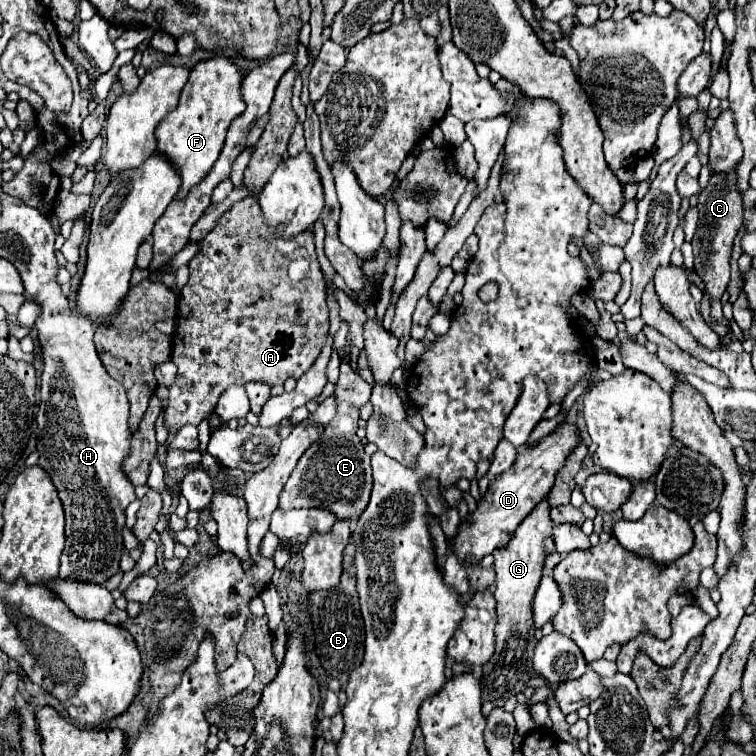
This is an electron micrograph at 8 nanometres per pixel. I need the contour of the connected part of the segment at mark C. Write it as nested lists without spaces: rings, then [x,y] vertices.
[[[731,171],[731,175],[711,175],[709,185],[699,195],[697,207],[699,207],[699,223],[697,223],[697,233],[691,241],[691,245],[693,245],[693,253],[695,253],[695,273],[703,279],[703,283],[707,287],[707,293],[703,295],[703,303],[699,305],[699,311],[707,324],[721,338],[728,333],[729,329],[723,324],[713,322],[709,317],[709,301],[721,299],[721,295],[729,283],[729,257],[731,257],[733,241],[741,227],[741,219],[743,219],[741,193],[737,191],[737,185],[735,185],[735,171]]]

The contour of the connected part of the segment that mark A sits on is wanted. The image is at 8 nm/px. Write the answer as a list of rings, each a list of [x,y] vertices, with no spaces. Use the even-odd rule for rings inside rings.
[[[247,197],[239,203],[235,203],[235,207],[231,211],[227,211],[227,215],[223,215],[223,219],[219,219],[219,225],[215,225],[213,231],[207,233],[207,237],[201,241],[201,251],[189,261],[189,269],[191,269],[191,275],[189,275],[189,281],[187,285],[181,289],[181,295],[179,295],[179,307],[177,307],[177,329],[173,333],[173,363],[177,365],[177,379],[175,383],[171,385],[169,389],[169,405],[167,405],[167,411],[165,411],[165,421],[169,425],[199,425],[205,417],[209,417],[209,413],[215,409],[215,403],[219,399],[219,395],[229,387],[229,385],[245,385],[245,383],[251,383],[251,381],[261,381],[261,383],[267,383],[267,385],[281,385],[285,383],[289,377],[293,379],[299,379],[317,359],[321,347],[323,347],[323,339],[327,337],[327,331],[329,331],[329,309],[327,309],[327,303],[325,303],[325,281],[323,281],[323,273],[321,273],[321,267],[317,263],[317,253],[315,253],[315,243],[313,243],[313,231],[301,231],[299,235],[293,235],[291,239],[283,239],[279,233],[267,229],[265,221],[263,221],[263,213],[261,213],[261,207],[257,203],[255,197]],[[299,257],[305,257],[309,259],[311,263],[311,273],[309,273],[309,279],[305,281],[291,281],[287,277],[287,267],[293,259],[299,259]]]

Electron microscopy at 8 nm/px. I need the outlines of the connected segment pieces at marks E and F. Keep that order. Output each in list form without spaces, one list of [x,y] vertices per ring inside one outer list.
[[[347,359],[341,361],[339,371],[341,371],[339,381],[335,383],[335,393],[333,393],[337,401],[337,413],[331,419],[331,423],[323,427],[319,439],[311,443],[311,447],[297,461],[297,467],[293,469],[279,497],[279,507],[283,511],[321,505],[327,507],[329,511],[335,511],[337,519],[351,519],[353,515],[359,517],[369,503],[369,493],[373,483],[371,465],[369,465],[369,457],[363,453],[363,445],[355,435],[355,431],[359,421],[359,407],[369,401],[371,385],[351,369]]]
[[[211,57],[199,61],[191,69],[189,81],[181,91],[175,111],[171,111],[157,125],[157,149],[169,155],[183,181],[177,197],[183,197],[191,187],[195,187],[195,183],[199,183],[199,179],[203,179],[203,175],[207,175],[207,171],[219,157],[219,151],[223,149],[231,121],[245,111],[245,101],[241,97],[241,81],[243,71],[227,57]]]

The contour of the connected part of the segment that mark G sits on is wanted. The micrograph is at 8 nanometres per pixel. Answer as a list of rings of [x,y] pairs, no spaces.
[[[541,501],[517,527],[513,539],[507,547],[493,553],[495,557],[495,599],[497,599],[497,625],[495,625],[495,653],[489,663],[483,665],[481,675],[481,691],[483,701],[491,701],[493,705],[503,705],[509,697],[523,691],[529,683],[533,667],[531,667],[531,651],[535,649],[537,639],[533,637],[535,629],[531,627],[531,595],[535,595],[535,587],[539,585],[539,577],[543,573],[543,541],[551,537],[553,521],[549,517],[547,501]]]

